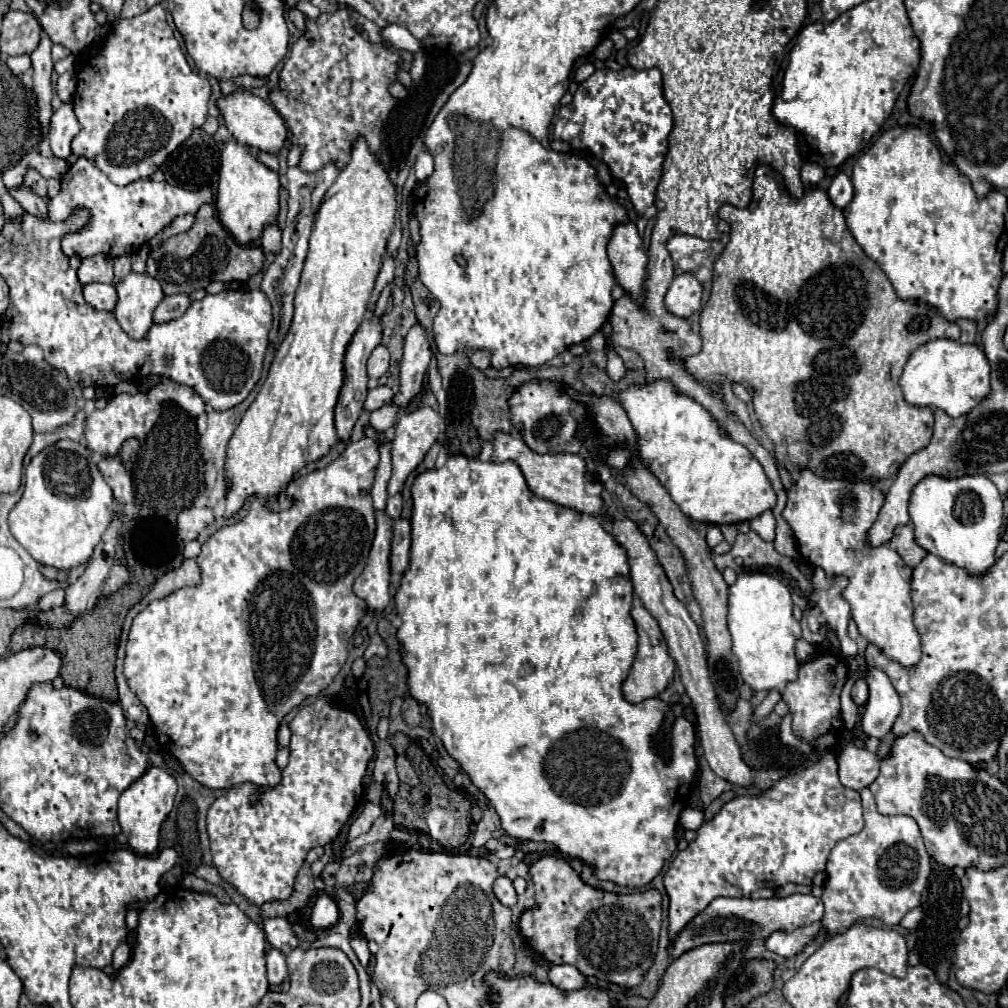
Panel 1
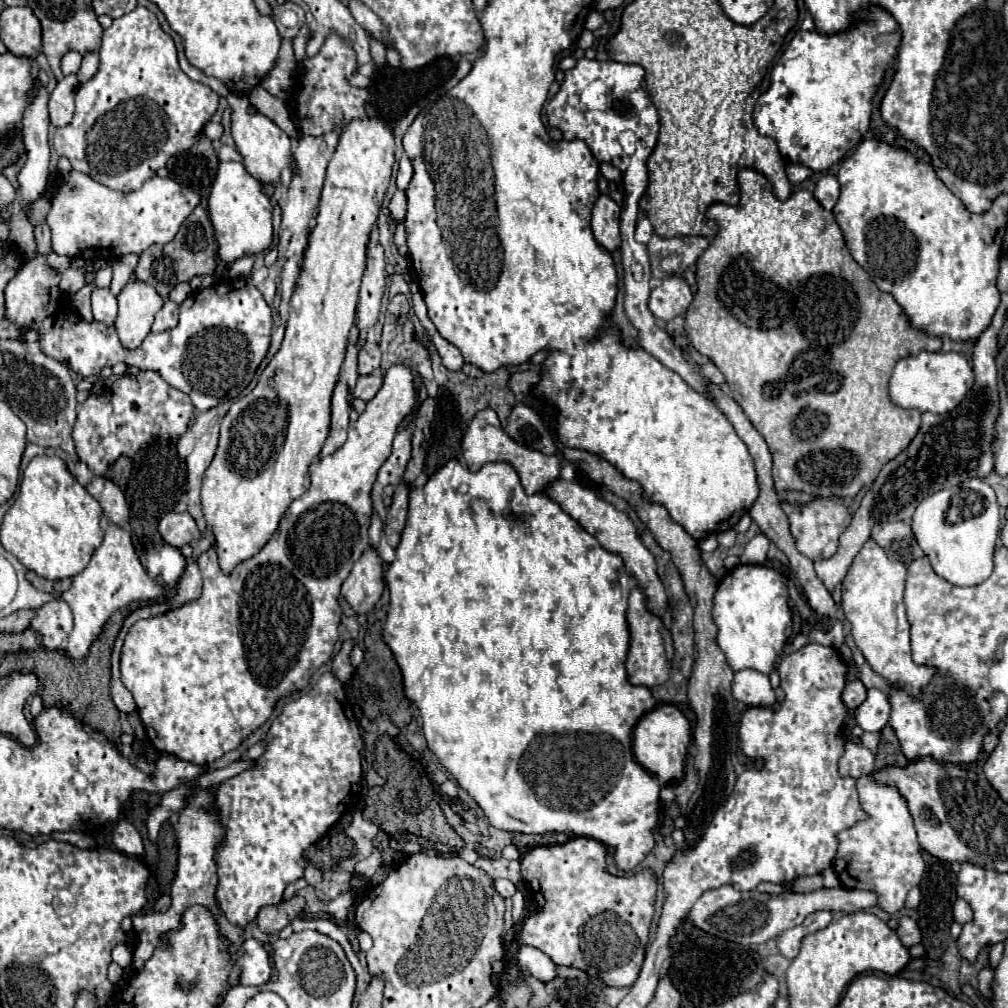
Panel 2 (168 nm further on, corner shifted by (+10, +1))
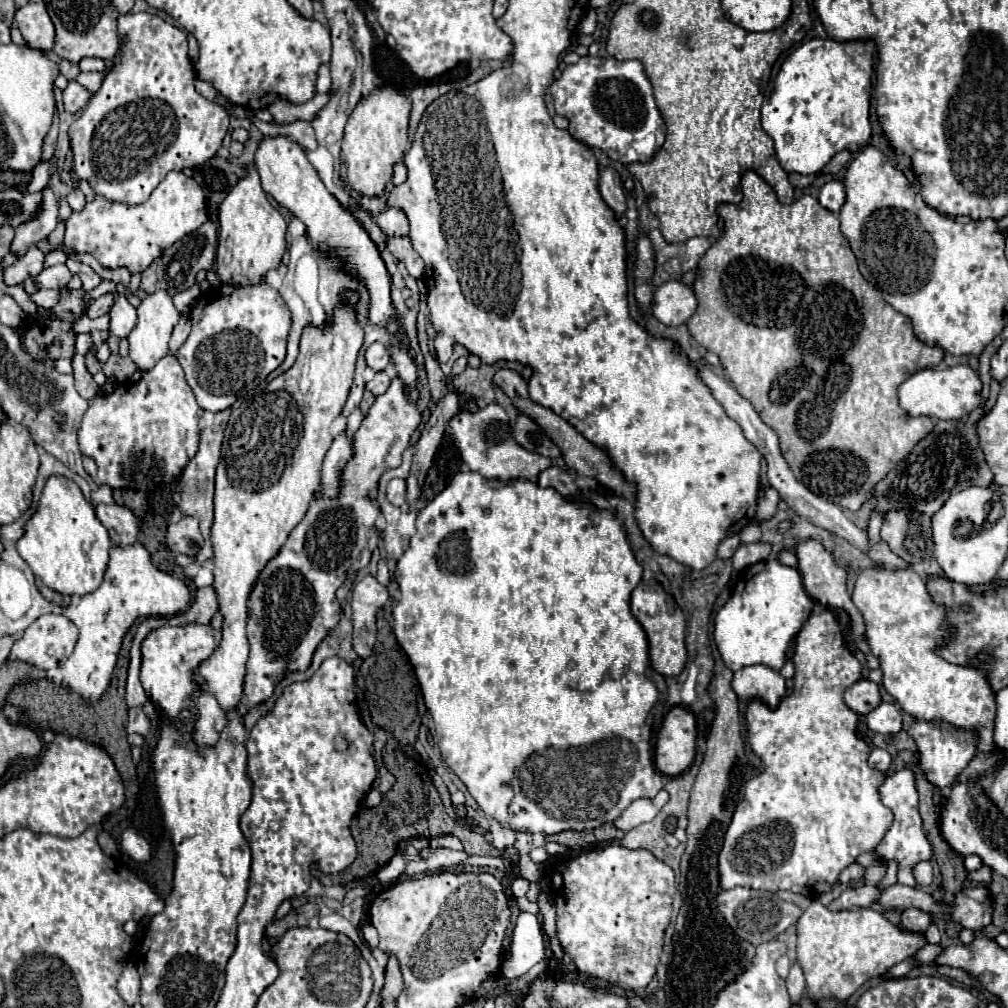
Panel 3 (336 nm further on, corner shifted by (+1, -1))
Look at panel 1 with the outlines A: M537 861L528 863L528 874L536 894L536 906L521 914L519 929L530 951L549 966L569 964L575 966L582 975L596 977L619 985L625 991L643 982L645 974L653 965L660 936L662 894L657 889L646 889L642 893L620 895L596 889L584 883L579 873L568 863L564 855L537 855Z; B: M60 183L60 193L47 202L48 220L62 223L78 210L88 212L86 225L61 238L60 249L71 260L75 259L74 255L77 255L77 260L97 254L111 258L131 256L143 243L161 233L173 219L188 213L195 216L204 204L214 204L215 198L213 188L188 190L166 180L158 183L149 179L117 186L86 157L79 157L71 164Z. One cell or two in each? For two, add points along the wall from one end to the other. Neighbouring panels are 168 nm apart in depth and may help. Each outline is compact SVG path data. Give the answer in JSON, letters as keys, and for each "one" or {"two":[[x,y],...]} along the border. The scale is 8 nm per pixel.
{"A":"one","B":"one"}

